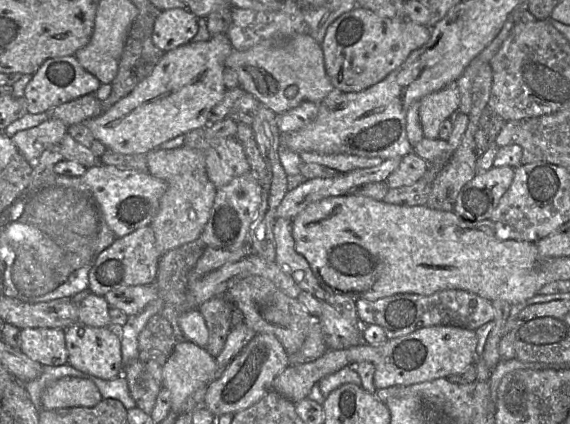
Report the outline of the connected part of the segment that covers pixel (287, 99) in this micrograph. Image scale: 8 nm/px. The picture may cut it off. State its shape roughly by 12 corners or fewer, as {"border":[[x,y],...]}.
{"border":[[309,34],[233,50],[239,86],[280,115],[333,89]]}

